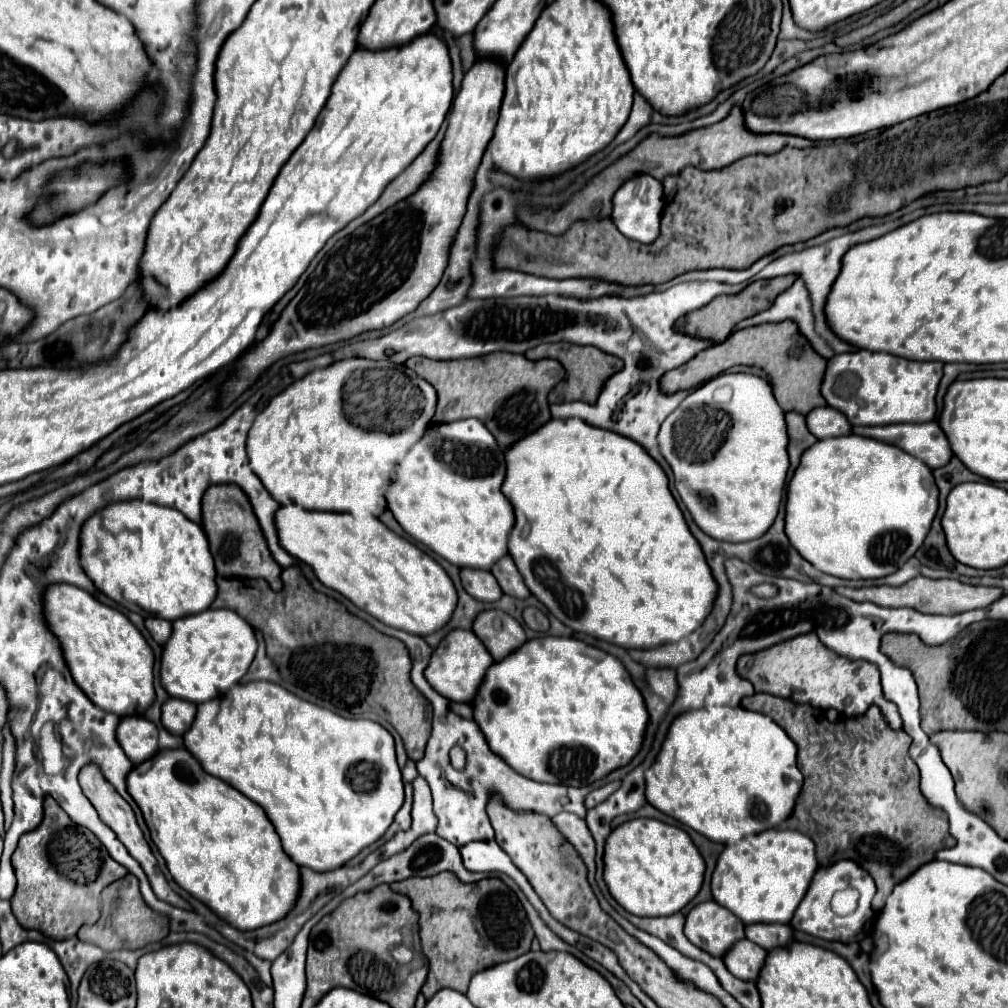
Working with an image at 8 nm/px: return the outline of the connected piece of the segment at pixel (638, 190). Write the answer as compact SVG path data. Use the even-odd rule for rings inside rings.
M638 173L634 177L630 177L628 181L624 181L614 197L612 197L612 215L610 219L614 221L614 225L618 227L618 231L632 239L632 241L640 241L650 245L658 233L660 233L660 219L664 213L664 193L662 193L662 183L646 173Z

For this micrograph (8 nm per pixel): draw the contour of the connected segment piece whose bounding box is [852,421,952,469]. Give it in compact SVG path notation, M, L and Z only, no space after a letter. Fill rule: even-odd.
M930 421L926 425L902 423L884 427L852 427L852 433L902 447L902 451L912 457L918 457L930 469L944 467L952 457L946 435L942 433L936 421Z

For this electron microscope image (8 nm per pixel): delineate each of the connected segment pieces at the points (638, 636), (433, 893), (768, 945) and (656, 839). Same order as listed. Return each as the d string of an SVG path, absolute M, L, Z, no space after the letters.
M550 419L534 433L522 437L522 441L510 445L504 451L504 459L506 459L506 477L502 483L502 493L506 495L510 505L514 505L514 515L516 515L516 523L508 539L508 553L514 559L518 571L522 573L522 579L530 589L530 593L538 601L542 601L556 619L560 619L566 627L574 631L588 633L592 637L604 639L624 649L654 649L658 645L666 645L666 641L678 641L678 637L686 637L690 629L698 629L698 625L702 625L702 617L706 617L706 609L710 609L710 601L714 601L714 589L718 589L718 585L714 585L714 577L710 577L710 569L706 569L704 553L698 541L692 537L684 521L684 515L678 509L678 503L674 501L668 489L668 479L662 467L642 447L634 445L634 441L614 431L592 427L582 419Z
M438 873L424 879L410 877L392 883L390 889L406 895L418 913L422 953L428 959L428 979L422 987L426 999L444 987L466 993L474 973L530 951L534 931L518 897L500 879L462 883L454 873Z
M752 923L746 925L746 939L754 941L764 949L772 949L778 945L786 945L792 941L792 931L788 925L780 923Z
M658 819L626 821L612 829L604 843L604 883L618 905L632 915L658 917L680 911L700 891L704 871L704 859L690 835Z

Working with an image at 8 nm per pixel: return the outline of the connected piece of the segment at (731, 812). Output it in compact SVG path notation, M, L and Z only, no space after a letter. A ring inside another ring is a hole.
M694 705L690 711L684 711L684 713L680 713L674 721L672 721L672 725L670 725L670 729L668 729L668 733L666 733L666 739L664 739L664 743L662 743L662 749L660 749L660 753L656 755L656 759L654 759L654 763L652 763L652 767L650 767L650 771L648 771L648 777L646 777L646 801L650 803L650 805L654 805L658 811L662 811L664 815L670 815L670 817L674 817L676 821L680 821L682 825L688 825L688 827L692 827L694 831L698 831L700 835L704 835L704 837L708 837L708 839L712 839L712 841L716 841L716 843L728 843L728 841L734 841L734 839L742 839L744 835L752 835L752 833L762 833L764 829L770 829L770 827L776 827L776 825L780 825L790 813L792 813L792 809L794 809L794 801L796 801L796 797L798 797L798 793L800 793L800 789L802 789L802 773L798 771L798 767L796 767L796 745L794 745L794 741L790 741L790 737L768 717L768 715L762 715L762 713L756 713L756 711L748 711L748 709L742 709L742 707L723 707L723 706L732 706L732 705L706 705L707 709L700 709L705 707L698 707L698 705Z

